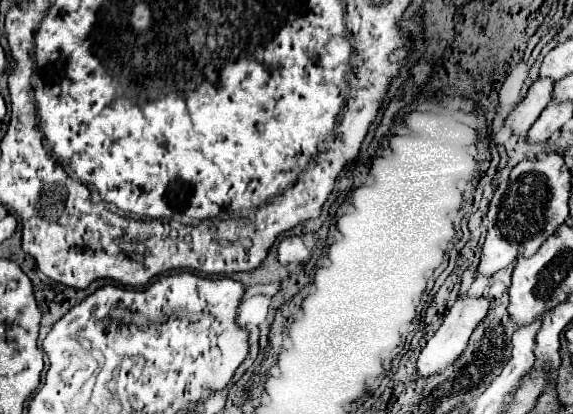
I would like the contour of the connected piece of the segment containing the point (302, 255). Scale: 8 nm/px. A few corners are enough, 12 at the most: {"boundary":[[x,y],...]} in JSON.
{"boundary":[[297,235],[277,247],[281,265],[309,261],[309,249]]}

